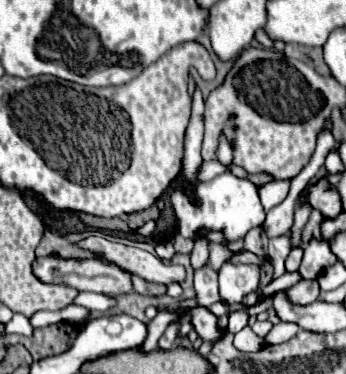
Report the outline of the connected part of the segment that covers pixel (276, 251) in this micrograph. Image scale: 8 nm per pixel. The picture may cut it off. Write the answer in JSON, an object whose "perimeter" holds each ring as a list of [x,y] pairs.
{"perimeter":[[[282,234],[278,238],[270,238],[268,242],[268,256],[274,264],[274,276],[284,274],[284,260],[290,254],[290,238],[288,234]]]}

